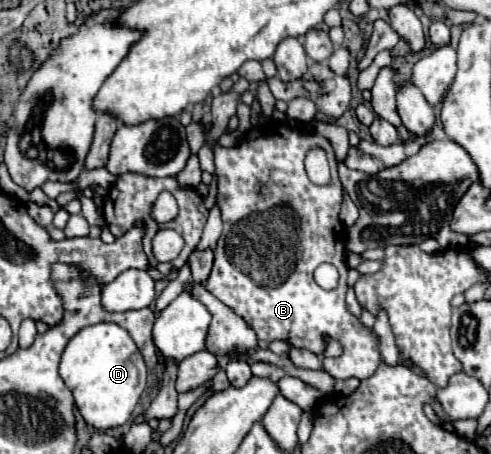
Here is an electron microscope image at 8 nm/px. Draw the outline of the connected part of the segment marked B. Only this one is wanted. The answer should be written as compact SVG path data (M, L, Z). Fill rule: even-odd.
M268 124L268 128L254 128L246 138L232 148L222 148L214 144L214 162L218 178L218 206L222 210L222 236L214 250L214 268L206 280L206 290L240 314L252 328L258 338L264 342L282 340L294 348L304 348L314 354L322 354L330 340L338 340L342 354L338 358L324 358L324 370L334 378L370 378L382 362L378 350L378 338L374 330L366 328L358 318L354 318L344 302L346 296L346 248L344 248L344 226L338 218L342 204L342 184L336 172L336 158L330 142L318 134L300 134L284 124ZM310 148L322 148L328 156L332 170L332 182L328 186L316 186L308 180L304 170L304 158ZM322 262L330 262L340 272L340 282L334 290L324 290L314 282L314 270Z

